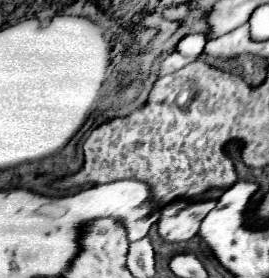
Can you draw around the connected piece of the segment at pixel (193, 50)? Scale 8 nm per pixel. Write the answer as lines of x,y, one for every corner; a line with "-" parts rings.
187,35
179,41
177,45
177,51
181,55
189,55
189,57
199,57
205,49
205,43
207,43
207,35

